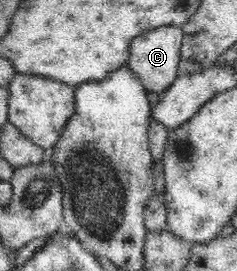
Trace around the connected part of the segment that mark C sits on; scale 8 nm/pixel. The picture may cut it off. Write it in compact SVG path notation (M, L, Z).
M177 25L155 27L149 33L137 35L135 41L129 45L128 68L134 72L137 79L147 91L153 91L161 96L169 85L179 76L179 61L181 61L181 45L183 45L183 31Z

